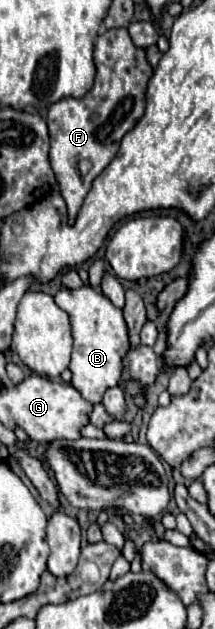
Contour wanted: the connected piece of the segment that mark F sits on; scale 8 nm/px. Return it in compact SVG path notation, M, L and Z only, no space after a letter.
M126 27L108 29L98 35L94 45L96 81L94 87L80 99L66 97L48 109L50 157L60 191L68 205L70 223L74 223L80 203L84 201L92 179L116 157L120 139L144 115L146 85L152 77L152 67L146 59L146 49L136 47Z

